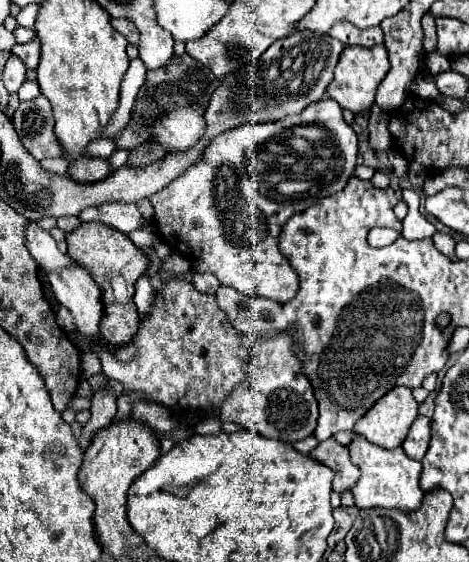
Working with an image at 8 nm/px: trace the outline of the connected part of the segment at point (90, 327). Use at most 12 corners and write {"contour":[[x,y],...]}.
{"contour":[[72,262],[50,272],[56,300],[78,332],[98,342],[102,294],[90,272]]}

